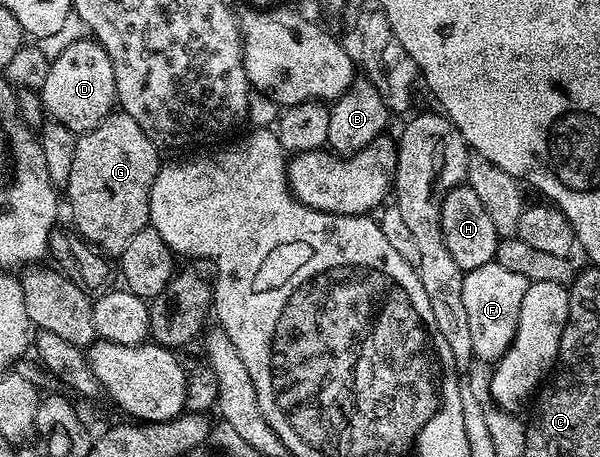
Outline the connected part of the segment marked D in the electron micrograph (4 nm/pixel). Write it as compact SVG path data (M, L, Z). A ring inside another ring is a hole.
M95 38L77 39L49 62L46 81L40 86L39 94L45 112L76 136L94 129L105 117L113 114L117 106L114 69L108 59L108 50Z

